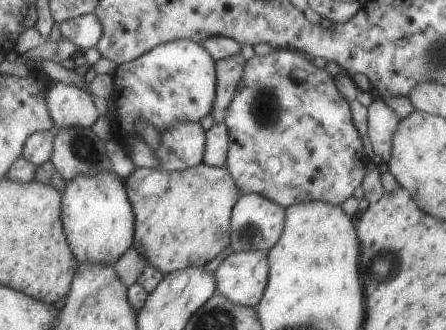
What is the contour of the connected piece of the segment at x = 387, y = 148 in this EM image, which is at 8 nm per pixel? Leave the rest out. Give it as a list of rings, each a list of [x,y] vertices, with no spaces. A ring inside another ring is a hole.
[[[375,96],[367,110],[368,133],[373,150],[386,163],[392,155],[393,135],[400,125],[401,117],[378,96]]]

